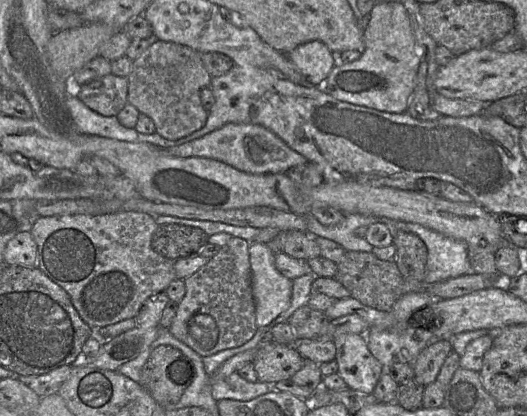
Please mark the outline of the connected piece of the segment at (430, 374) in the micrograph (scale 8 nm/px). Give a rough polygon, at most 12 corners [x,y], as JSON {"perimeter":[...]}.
{"perimeter":[[450,340],[430,343],[412,364],[414,379],[435,382],[452,350]]}

